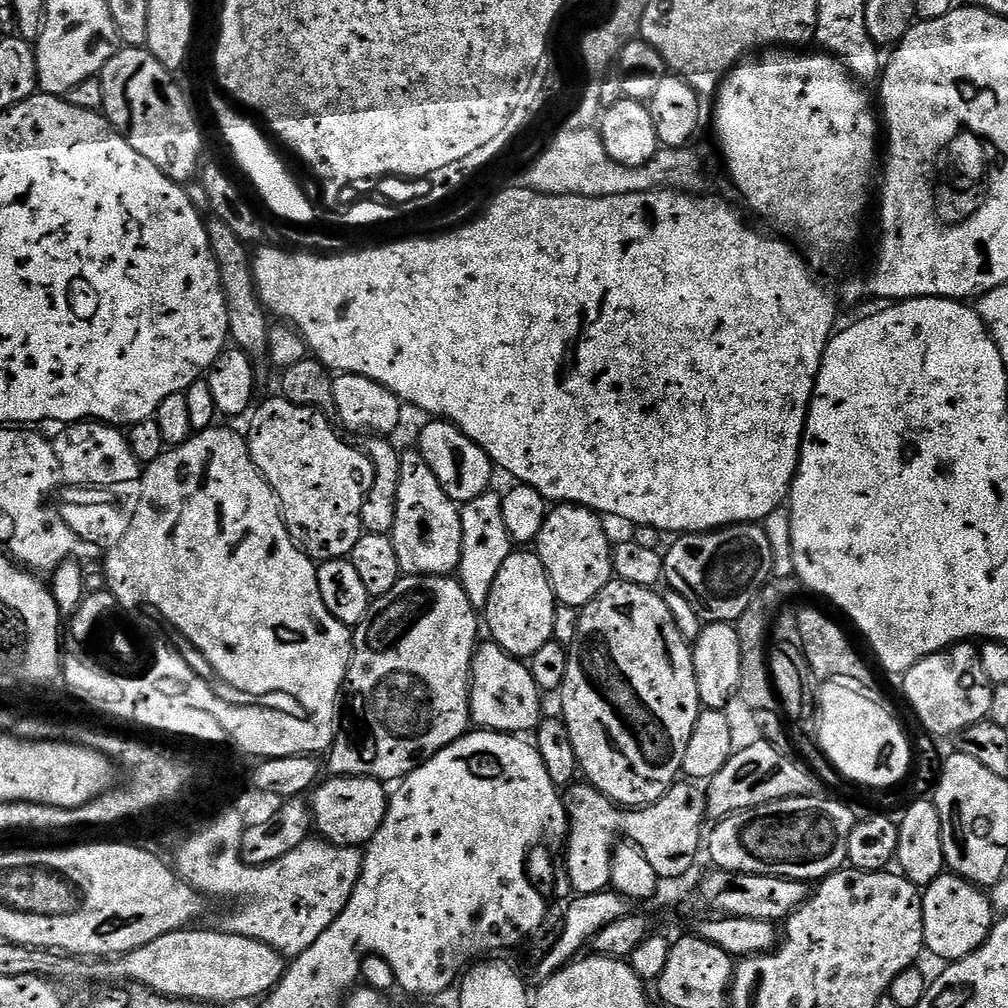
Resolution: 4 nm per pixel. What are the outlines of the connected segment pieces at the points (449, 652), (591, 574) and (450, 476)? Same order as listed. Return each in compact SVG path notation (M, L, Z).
M455 575L446 576L405 576L390 590L390 594L375 597L366 610L366 618L355 625L352 633L352 660L348 663L346 677L346 704L348 700L348 728L341 727L336 733L330 751L327 753L326 768L332 776L369 776L371 780L381 782L399 782L413 772L418 765L430 759L436 752L441 752L455 740L461 740L472 724L470 710L470 694L472 693L472 660L476 656L478 641L482 636L482 620L476 609L466 598L466 590L462 590L459 579Z
M557 503L547 513L541 532L535 538L534 551L550 578L550 586L554 590L557 601L570 606L573 610L583 610L614 579L612 544L608 541L608 532L604 529L603 522L605 523L597 513L590 508L583 508L581 504Z
M436 418L428 423L432 424L426 425L420 432L418 451L422 458L426 458L426 466L434 470L442 490L446 490L448 497L456 501L457 505L463 506L489 491L493 487L492 472L494 473L490 457L474 441L466 438L460 428L455 428L447 420Z

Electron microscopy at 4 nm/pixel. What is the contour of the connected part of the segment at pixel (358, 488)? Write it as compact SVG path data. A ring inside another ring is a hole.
M283 398L275 399L266 401L260 409L257 407L251 413L252 425L246 431L246 439L254 466L258 466L280 499L280 511L284 514L284 525L288 528L288 533L313 560L323 562L351 557L354 546L362 535L360 515L364 496L372 484L372 461L358 449L351 448L332 429L332 424L328 421L331 419L325 413L298 406Z

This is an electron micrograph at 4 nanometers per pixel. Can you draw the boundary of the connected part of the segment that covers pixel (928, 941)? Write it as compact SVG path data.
M945 874L927 885L924 898L924 946L944 962L961 960L986 942L992 933L994 911L992 901L977 885L955 874Z

